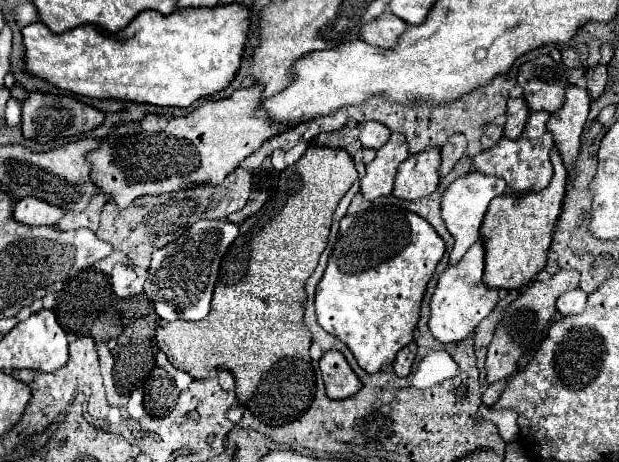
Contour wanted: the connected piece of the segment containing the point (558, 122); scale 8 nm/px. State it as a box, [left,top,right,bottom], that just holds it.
[549,86,591,180]

